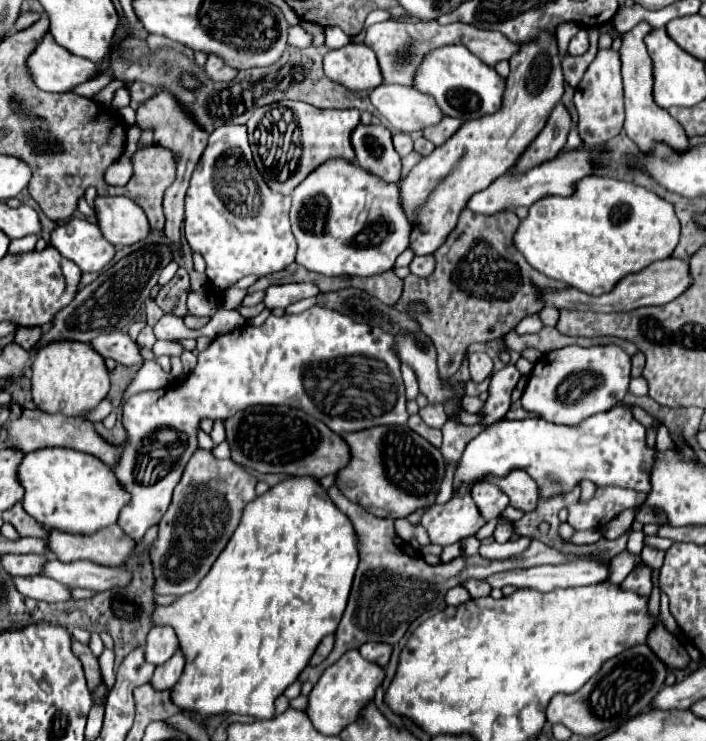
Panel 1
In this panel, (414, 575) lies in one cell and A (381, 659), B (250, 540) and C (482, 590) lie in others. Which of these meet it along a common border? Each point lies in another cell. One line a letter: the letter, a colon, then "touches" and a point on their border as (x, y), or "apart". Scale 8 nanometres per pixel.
A: touches (375, 641)
B: touches (356, 550)
C: touches (474, 578)

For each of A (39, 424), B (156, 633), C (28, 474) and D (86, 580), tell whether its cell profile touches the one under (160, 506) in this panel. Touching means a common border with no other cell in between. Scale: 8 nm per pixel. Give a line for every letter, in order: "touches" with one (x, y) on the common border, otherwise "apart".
A: touches (118, 456)
B: apart
C: touches (124, 488)
D: apart

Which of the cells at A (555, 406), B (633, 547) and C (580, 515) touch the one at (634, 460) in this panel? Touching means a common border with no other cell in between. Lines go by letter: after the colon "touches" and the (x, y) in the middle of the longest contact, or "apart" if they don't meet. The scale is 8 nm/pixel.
A: touches (581, 422)
B: apart
C: touches (623, 487)

